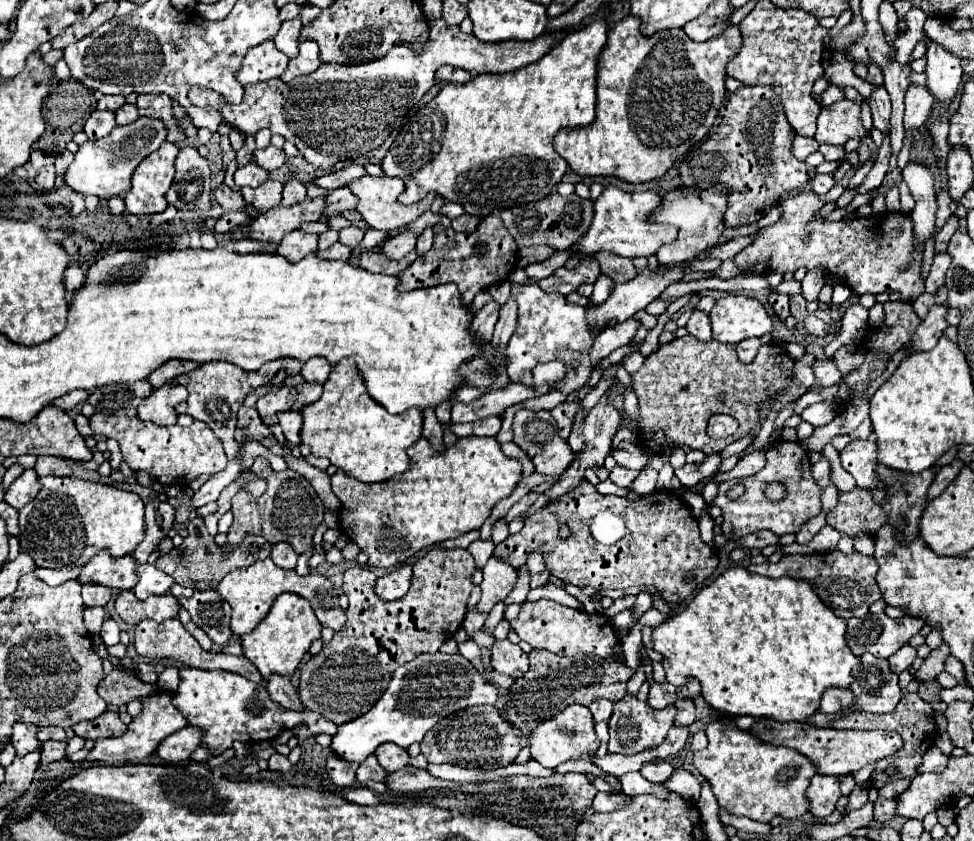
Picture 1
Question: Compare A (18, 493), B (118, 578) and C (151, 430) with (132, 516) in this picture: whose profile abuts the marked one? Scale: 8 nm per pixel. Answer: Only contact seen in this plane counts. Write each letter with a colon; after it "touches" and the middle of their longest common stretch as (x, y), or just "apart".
A: touches (36, 495)
B: touches (109, 553)
C: apart

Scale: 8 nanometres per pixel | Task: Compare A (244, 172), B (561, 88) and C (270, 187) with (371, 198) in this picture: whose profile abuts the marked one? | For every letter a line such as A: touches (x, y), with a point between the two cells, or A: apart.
A: apart
B: touches (404, 189)
C: apart

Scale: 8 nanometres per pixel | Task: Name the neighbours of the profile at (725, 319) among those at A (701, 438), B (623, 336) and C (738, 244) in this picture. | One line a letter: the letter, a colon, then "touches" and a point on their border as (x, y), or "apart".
A: touches (724, 342)
B: apart
C: apart

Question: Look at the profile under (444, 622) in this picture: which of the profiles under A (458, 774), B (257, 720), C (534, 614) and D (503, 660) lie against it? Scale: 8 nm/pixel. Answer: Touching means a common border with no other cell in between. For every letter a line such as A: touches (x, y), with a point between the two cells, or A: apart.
A: apart
B: touches (321, 715)
C: apart
D: apart

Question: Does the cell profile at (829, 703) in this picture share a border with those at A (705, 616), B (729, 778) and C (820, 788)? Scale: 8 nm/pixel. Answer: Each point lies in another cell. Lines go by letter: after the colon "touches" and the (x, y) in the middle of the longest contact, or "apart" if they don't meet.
A: touches (828, 690)
B: apart
C: apart

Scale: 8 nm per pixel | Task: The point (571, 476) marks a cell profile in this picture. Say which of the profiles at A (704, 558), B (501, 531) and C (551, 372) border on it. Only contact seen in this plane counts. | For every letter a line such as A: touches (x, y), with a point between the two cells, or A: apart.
A: touches (566, 493)
B: apart
C: apart

